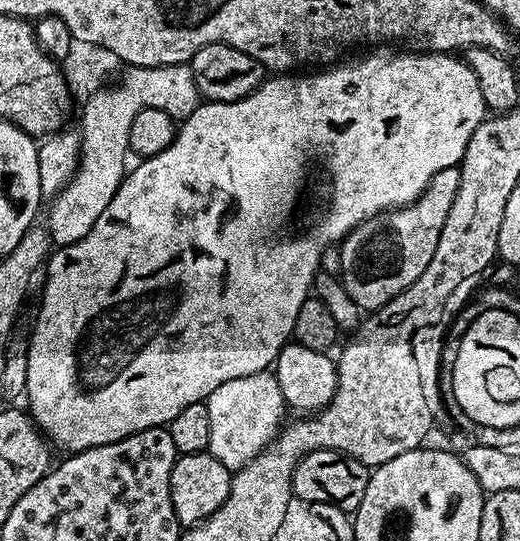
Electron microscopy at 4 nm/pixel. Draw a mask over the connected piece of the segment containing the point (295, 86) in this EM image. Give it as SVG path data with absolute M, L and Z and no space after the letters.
M425 52L426 54L398 54L395 58L390 58L387 62L382 62L370 75L366 78L366 83L359 88L354 94L354 70L350 66L342 66L343 64L334 64L329 68L322 68L319 74L306 74L310 72L278 72L273 76L267 77L262 81L254 93L249 94L247 98L241 98L235 102L207 102L203 101L197 106L187 118L181 119L180 125L177 127L172 144L168 144L168 148L164 148L164 152L160 152L151 158L141 159L137 164L138 167L134 171L127 173L123 177L120 188L116 192L116 196L112 196L112 204L108 204L108 208L104 208L104 216L100 216L100 220L96 220L96 224L88 232L88 236L84 236L79 242L73 242L70 246L63 246L55 249L49 255L48 261L45 263L46 270L46 287L42 290L42 307L38 310L38 319L34 322L34 331L30 334L30 346L26 350L26 363L28 364L28 410L36 419L37 425L51 439L55 438L62 446L71 446L71 451L91 450L93 446L110 446L113 442L118 442L122 438L127 438L130 434L135 434L138 430L147 430L153 426L166 426L176 416L180 416L180 412L184 412L184 408L188 408L188 404L206 400L214 389L219 388L225 381L236 380L237 377L252 376L254 373L269 371L274 362L274 357L282 350L282 345L289 339L294 332L294 325L298 319L300 308L304 305L307 298L311 297L312 287L314 285L315 274L319 272L320 265L318 261L322 258L326 246L341 243L342 239L350 233L354 227L359 226L361 222L367 218L374 217L375 214L381 214L387 210L392 210L400 206L408 206L411 202L417 202L421 198L422 193L426 190L426 185L431 182L435 174L440 173L444 168L452 168L458 166L462 161L464 152L468 148L468 140L472 140L472 132L476 132L476 128L481 122L486 121L488 117L488 109L485 104L484 96L478 87L477 80L474 78L472 68L463 61L461 57L451 56L446 52Z

